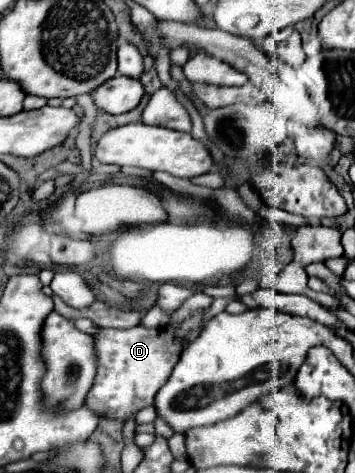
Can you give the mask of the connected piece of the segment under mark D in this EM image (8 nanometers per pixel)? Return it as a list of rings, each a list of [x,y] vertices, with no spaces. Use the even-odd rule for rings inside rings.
[[[196,313],[176,329],[144,329],[138,325],[124,331],[100,329],[100,333],[94,337],[98,353],[98,373],[86,397],[88,407],[92,407],[100,417],[106,415],[110,419],[126,421],[142,407],[152,405],[158,389],[168,381],[174,365],[178,363],[188,333],[198,327],[202,317],[204,313]]]

